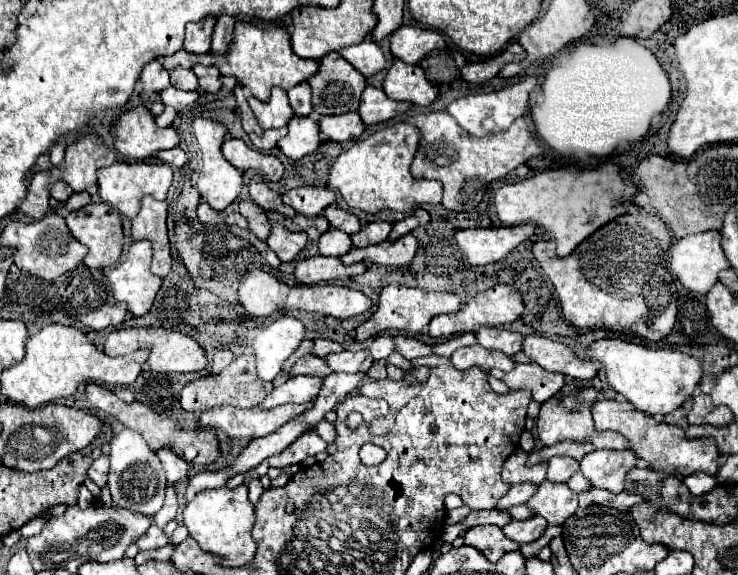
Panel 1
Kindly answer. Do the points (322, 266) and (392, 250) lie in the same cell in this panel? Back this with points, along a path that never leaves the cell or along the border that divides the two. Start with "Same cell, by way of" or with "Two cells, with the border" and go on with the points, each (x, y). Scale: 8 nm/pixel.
Two cells, with the border (340, 258), (342, 260), (342, 263), (344, 263), (344, 265), (347, 266), (358, 264), (361, 262), (368, 265)

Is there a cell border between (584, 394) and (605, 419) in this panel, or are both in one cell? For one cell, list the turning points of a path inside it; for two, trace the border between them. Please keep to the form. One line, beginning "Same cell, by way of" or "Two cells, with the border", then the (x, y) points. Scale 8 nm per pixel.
Two cells, with the border (601, 399), (596, 401), (594, 408), (591, 408), (594, 427), (599, 432), (615, 431), (622, 434), (630, 441), (631, 450)

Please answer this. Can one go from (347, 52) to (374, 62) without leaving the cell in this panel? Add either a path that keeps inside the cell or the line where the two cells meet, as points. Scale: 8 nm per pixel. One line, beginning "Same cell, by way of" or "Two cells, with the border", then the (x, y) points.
Same cell, by way of (364, 47)

